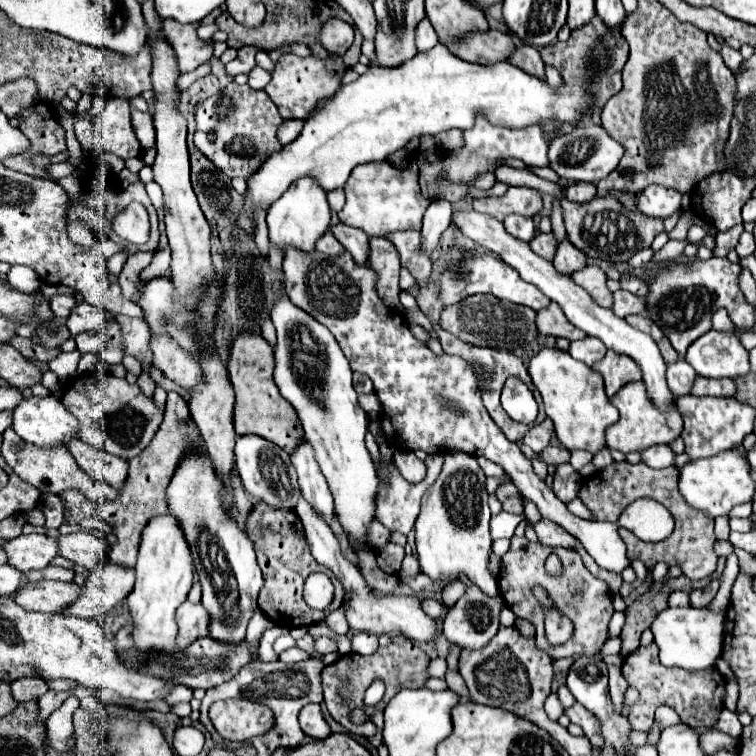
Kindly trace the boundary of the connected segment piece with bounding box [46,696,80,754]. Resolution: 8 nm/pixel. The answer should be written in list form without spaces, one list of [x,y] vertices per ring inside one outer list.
[[[70,696],[46,722],[46,728],[48,728],[46,736],[50,738],[50,742],[58,754],[66,750],[66,742],[74,730],[72,716],[78,710],[78,706],[80,706],[80,700],[76,696]]]

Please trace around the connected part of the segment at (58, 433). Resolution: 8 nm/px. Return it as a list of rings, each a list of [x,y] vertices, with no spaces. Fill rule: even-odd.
[[[54,396],[22,398],[14,408],[14,432],[38,446],[56,446],[74,438],[76,426],[76,418]]]

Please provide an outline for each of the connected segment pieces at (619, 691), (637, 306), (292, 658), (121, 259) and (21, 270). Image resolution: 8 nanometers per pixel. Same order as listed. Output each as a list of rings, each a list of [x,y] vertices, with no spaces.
[[[612,664],[608,666],[608,672],[610,672],[610,696],[612,696],[612,702],[618,710],[622,710],[622,702],[624,702],[624,692],[628,688],[628,682],[626,678],[622,676],[622,664]]]
[[[618,290],[618,292],[614,292],[612,312],[618,318],[626,318],[628,314],[640,314],[640,312],[644,312],[644,302],[642,302],[642,298],[634,296],[632,292]]]
[[[298,646],[288,648],[288,650],[284,650],[284,652],[280,654],[280,660],[282,660],[282,662],[300,662],[300,660],[306,660],[306,658],[310,658],[310,654],[304,652],[304,650],[300,650]]]
[[[121,252],[116,253],[116,255],[113,255],[107,261],[109,273],[114,276],[119,276],[125,263],[126,263],[125,256]]]
[[[12,266],[10,272],[8,272],[8,280],[10,280],[10,286],[14,290],[24,292],[24,294],[36,292],[42,286],[38,274],[32,268],[26,268],[26,266]]]

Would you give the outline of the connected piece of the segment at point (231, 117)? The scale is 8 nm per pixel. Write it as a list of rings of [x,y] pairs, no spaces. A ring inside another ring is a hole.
[[[230,82],[222,92],[206,98],[194,116],[194,144],[210,162],[216,164],[216,168],[230,178],[238,176],[248,180],[274,152],[282,148],[276,138],[276,130],[284,120],[264,90],[252,90],[250,86],[238,86],[236,82]]]

